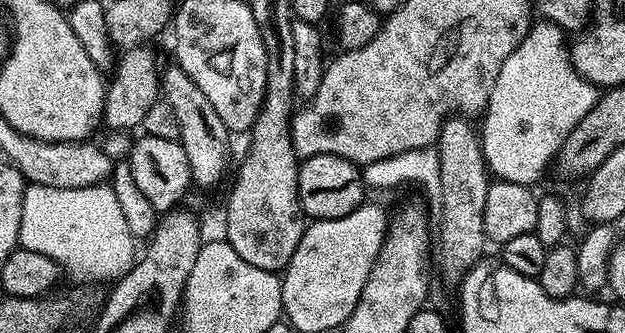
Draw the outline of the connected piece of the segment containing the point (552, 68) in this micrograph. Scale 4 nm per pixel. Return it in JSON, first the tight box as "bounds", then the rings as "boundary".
{"bounds":[480,22,599,186],"boundary":[[[549,22],[535,23],[530,33],[520,42],[512,54],[508,54],[508,62],[500,66],[500,74],[492,86],[490,100],[481,117],[480,139],[482,153],[486,159],[486,167],[497,179],[516,182],[527,186],[537,185],[537,180],[546,172],[546,167],[555,163],[562,143],[572,134],[572,130],[592,110],[598,101],[599,89],[589,84],[574,68],[570,61],[568,40],[565,40],[563,29]]]}

